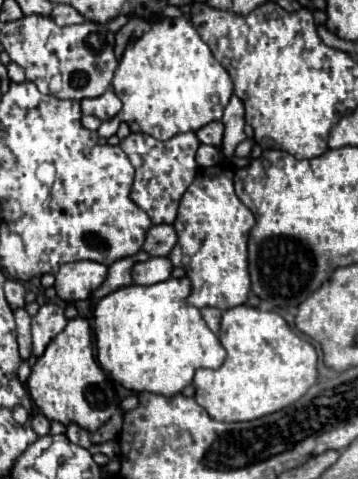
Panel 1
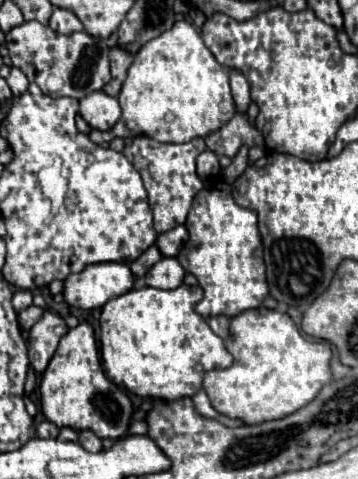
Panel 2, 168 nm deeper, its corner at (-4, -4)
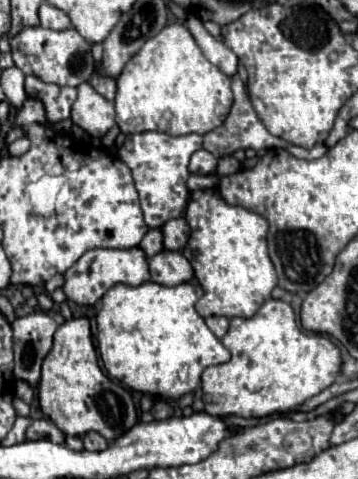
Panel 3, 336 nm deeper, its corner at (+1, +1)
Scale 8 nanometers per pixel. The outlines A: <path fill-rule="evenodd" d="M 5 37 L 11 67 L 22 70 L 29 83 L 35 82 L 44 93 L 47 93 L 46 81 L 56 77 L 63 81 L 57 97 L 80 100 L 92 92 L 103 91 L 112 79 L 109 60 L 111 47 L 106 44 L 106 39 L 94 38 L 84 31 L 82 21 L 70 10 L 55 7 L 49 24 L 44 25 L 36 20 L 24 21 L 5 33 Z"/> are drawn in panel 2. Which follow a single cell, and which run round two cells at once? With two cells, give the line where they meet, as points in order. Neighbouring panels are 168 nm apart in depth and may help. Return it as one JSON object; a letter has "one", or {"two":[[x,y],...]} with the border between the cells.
{"A":{"two":[[46,25],[61,33],[83,31]]}}

